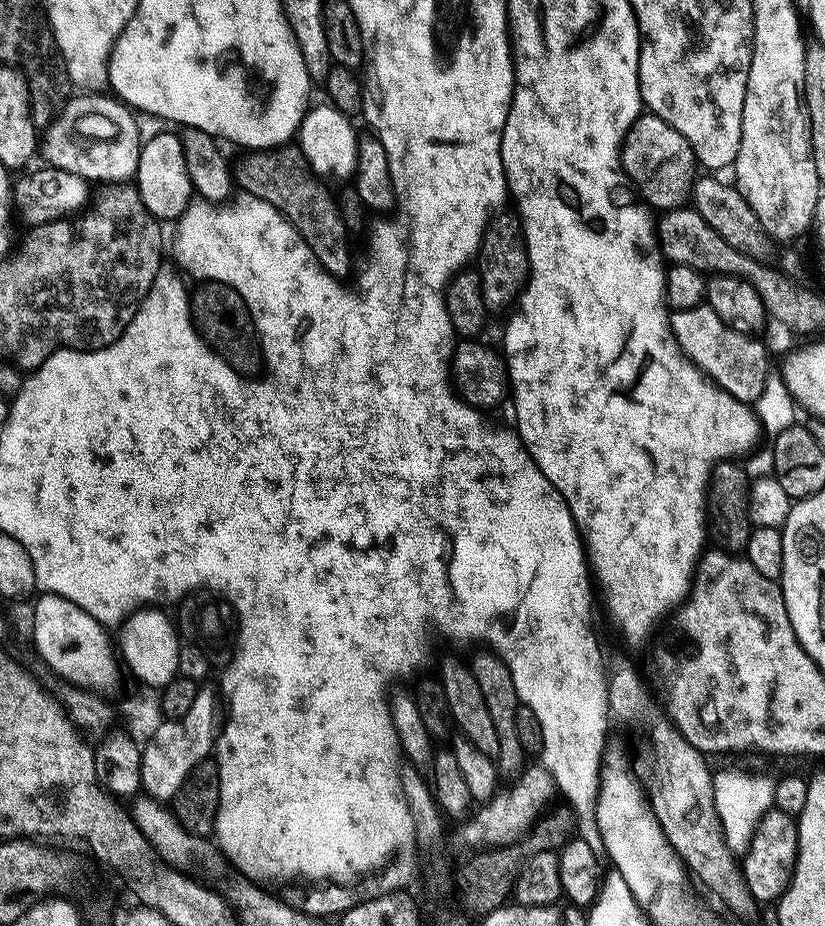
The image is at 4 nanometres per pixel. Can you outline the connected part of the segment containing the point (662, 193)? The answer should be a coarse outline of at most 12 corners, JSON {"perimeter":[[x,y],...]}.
{"perimeter":[[641,114],[620,166],[652,210],[687,205],[696,155],[674,126]]}

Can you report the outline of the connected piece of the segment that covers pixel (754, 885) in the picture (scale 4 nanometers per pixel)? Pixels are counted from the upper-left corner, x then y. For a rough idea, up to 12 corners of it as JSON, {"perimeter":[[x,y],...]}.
{"perimeter":[[769,808],[742,856],[757,905],[779,901],[796,872],[797,817]]}

